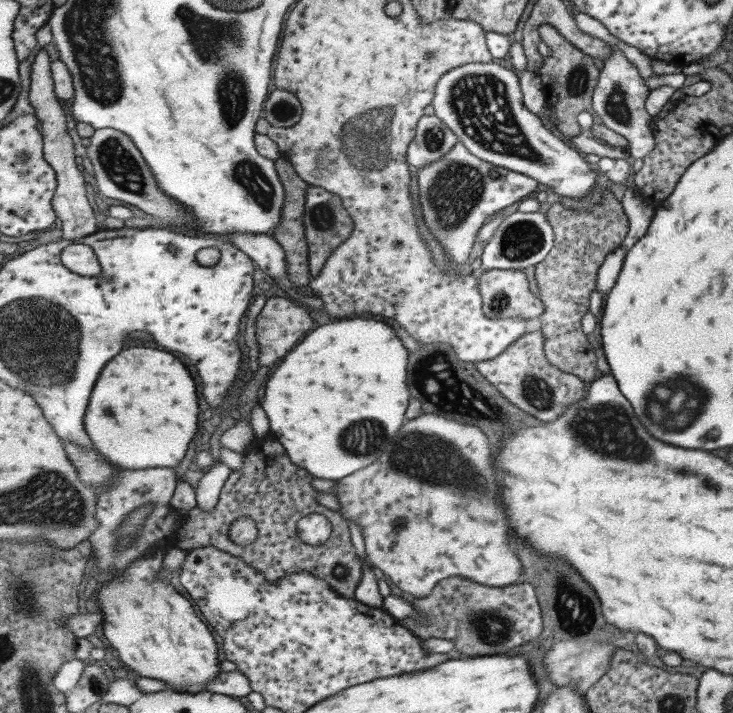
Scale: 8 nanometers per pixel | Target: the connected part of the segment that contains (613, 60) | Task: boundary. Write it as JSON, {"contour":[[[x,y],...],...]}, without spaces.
{"contour":[[[615,45],[609,47],[612,51],[603,60],[603,67],[599,72],[599,80],[597,80],[594,92],[593,108],[596,110],[599,123],[627,140],[626,149],[629,152],[630,160],[643,160],[655,146],[655,141],[653,141],[655,123],[652,116],[643,108],[649,91],[644,79],[639,76],[637,67],[623,56]]]}

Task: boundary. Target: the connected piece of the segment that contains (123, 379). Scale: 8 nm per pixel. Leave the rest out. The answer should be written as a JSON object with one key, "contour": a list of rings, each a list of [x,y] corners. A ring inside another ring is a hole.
{"contour":[[[135,346],[125,350],[101,374],[84,423],[102,456],[126,469],[177,468],[199,428],[195,378],[173,354]]]}

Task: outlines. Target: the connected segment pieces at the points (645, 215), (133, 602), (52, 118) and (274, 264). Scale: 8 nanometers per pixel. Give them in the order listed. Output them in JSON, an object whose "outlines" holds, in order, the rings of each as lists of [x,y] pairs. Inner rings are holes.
{"outlines":[[[[627,188],[624,191],[620,203],[627,215],[628,230],[619,246],[627,251],[647,232],[655,209],[652,203],[642,199],[634,188]]],[[[156,548],[147,556],[138,558],[130,566],[121,570],[124,572],[121,577],[111,581],[107,586],[101,586],[96,595],[98,611],[103,614],[104,636],[117,650],[120,660],[140,677],[161,680],[170,690],[177,692],[205,691],[206,684],[221,675],[219,646],[215,642],[215,636],[209,630],[210,626],[197,616],[189,598],[181,596],[169,584],[161,584],[155,580],[163,568],[165,553],[165,549]]],[[[41,49],[33,61],[33,78],[30,83],[29,101],[35,108],[35,113],[40,119],[39,127],[44,134],[44,158],[56,170],[58,188],[53,198],[52,205],[56,209],[58,227],[62,231],[61,238],[65,240],[83,240],[101,230],[102,225],[97,224],[95,210],[89,204],[85,176],[77,166],[78,158],[75,153],[73,138],[67,132],[67,118],[63,111],[61,99],[56,95],[56,84],[52,73],[52,62],[46,49]]],[[[235,231],[228,238],[237,248],[248,254],[265,274],[271,276],[275,284],[282,287],[290,282],[285,249],[274,235],[241,234]]]]}

